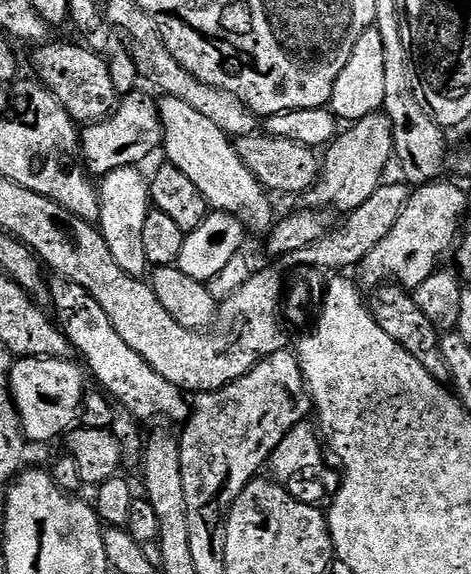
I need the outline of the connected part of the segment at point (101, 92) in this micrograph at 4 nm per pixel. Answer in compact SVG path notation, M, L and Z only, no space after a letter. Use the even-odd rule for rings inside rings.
M58 41L55 45L46 43L34 57L34 69L37 80L46 86L48 91L62 104L64 111L68 111L70 118L79 126L95 125L97 121L103 121L105 117L114 112L120 96L109 78L109 62L100 53L82 43L77 45L65 45Z

